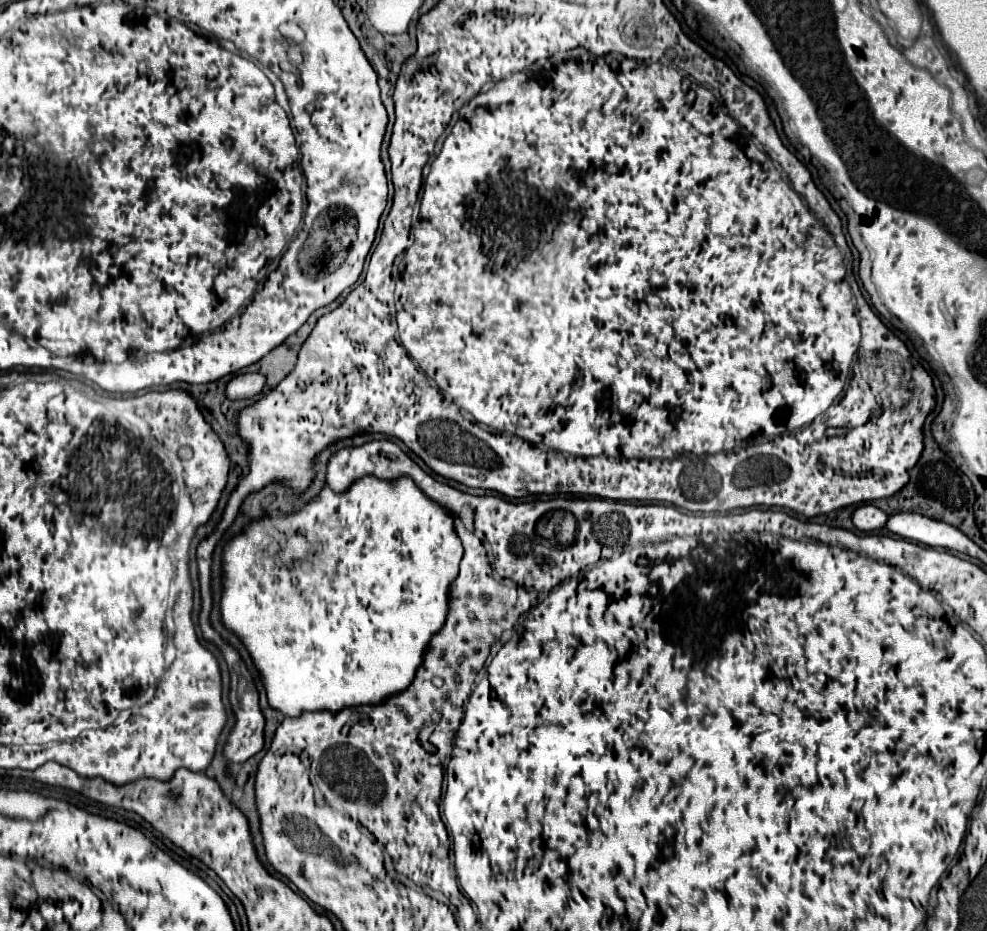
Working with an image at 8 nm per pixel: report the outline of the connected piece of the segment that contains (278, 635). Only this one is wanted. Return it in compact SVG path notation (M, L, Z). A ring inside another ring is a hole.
M363 477L363 479L355 481L355 485L351 485L349 491L345 491L345 493L331 493L331 489L325 487L321 491L321 495L315 501L311 501L303 511L299 511L295 515L289 515L285 519L279 519L279 523L275 523L275 525L281 531L281 535L291 535L291 533L305 535L313 543L313 553L309 555L309 559L297 561L295 569L289 569L287 567L289 563L285 563L281 559L281 553L285 551L285 545L279 543L275 537L271 537L258 524L257 526L255 524L250 533L239 535L237 539L233 539L224 548L223 601L221 601L223 621L247 645L257 669L263 675L263 683L265 683L265 689L267 689L269 703L273 707L279 707L283 711L283 715L297 717L305 709L307 711L315 711L315 709L317 711L319 709L339 711L341 707L349 707L349 705L353 705L353 707L369 705L369 703L375 705L375 703L381 703L383 699L387 699L389 695L395 695L395 693L403 691L407 685L411 685L411 681L415 677L415 671L423 661L423 653L429 645L429 639L445 623L449 583L459 573L459 561L463 557L463 547L461 547L459 537L455 535L453 519L447 513L447 509L443 509L439 503L431 501L425 493L421 493L421 489L417 489L417 485L409 477L401 477L401 479L395 479L395 481L381 481L381 479L375 479L375 477Z

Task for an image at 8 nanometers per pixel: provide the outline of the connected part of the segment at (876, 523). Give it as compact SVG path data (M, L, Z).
M863 505L853 513L853 523L857 529L861 531L875 531L875 529L883 529L887 523L887 513L881 511L875 505Z

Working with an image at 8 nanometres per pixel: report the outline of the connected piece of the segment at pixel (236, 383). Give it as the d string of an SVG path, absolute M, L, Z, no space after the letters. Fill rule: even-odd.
M239 373L227 383L225 393L229 401L243 401L259 395L265 385L267 385L267 377L261 373Z

